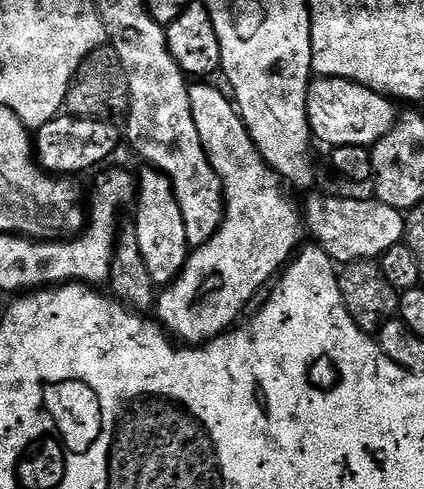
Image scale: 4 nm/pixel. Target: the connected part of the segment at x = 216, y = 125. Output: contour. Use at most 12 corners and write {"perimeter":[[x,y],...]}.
{"perimeter":[[189,84],[226,215],[156,299],[186,345],[239,322],[302,219],[227,92]]}

